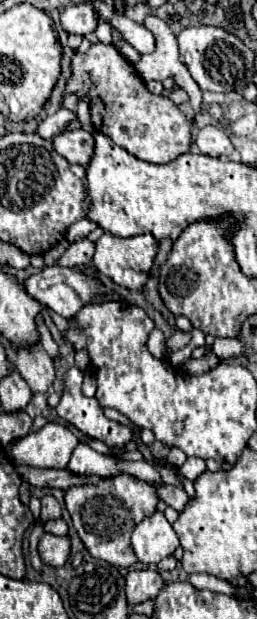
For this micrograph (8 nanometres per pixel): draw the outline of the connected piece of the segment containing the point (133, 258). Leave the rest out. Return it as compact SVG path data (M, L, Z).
M104 233L98 241L96 241L96 253L94 253L94 267L110 277L116 285L122 285L130 291L134 289L142 289L148 281L148 271L154 263L154 257L156 257L156 251L158 251L158 241L150 235L150 233L144 233L144 235L134 235L134 237L128 237L128 239L122 239L122 237L116 237L112 233Z

